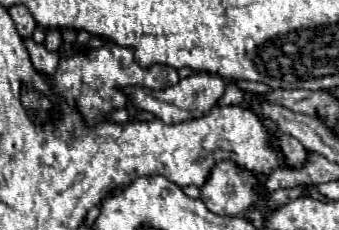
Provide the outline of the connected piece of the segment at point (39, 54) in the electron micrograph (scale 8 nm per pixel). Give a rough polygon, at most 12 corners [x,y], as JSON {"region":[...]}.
{"region":[[24,38],[34,68],[54,74],[58,52],[48,52],[44,44]]}

